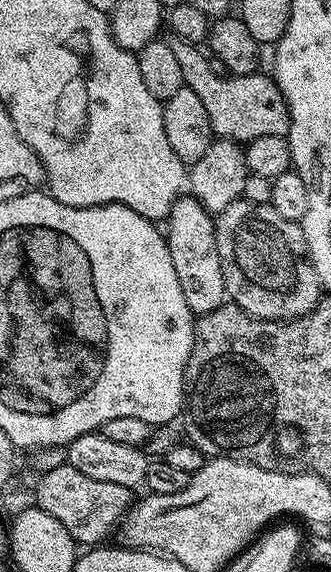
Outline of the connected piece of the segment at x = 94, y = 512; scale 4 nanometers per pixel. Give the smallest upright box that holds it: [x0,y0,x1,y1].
[34,463,134,547]

